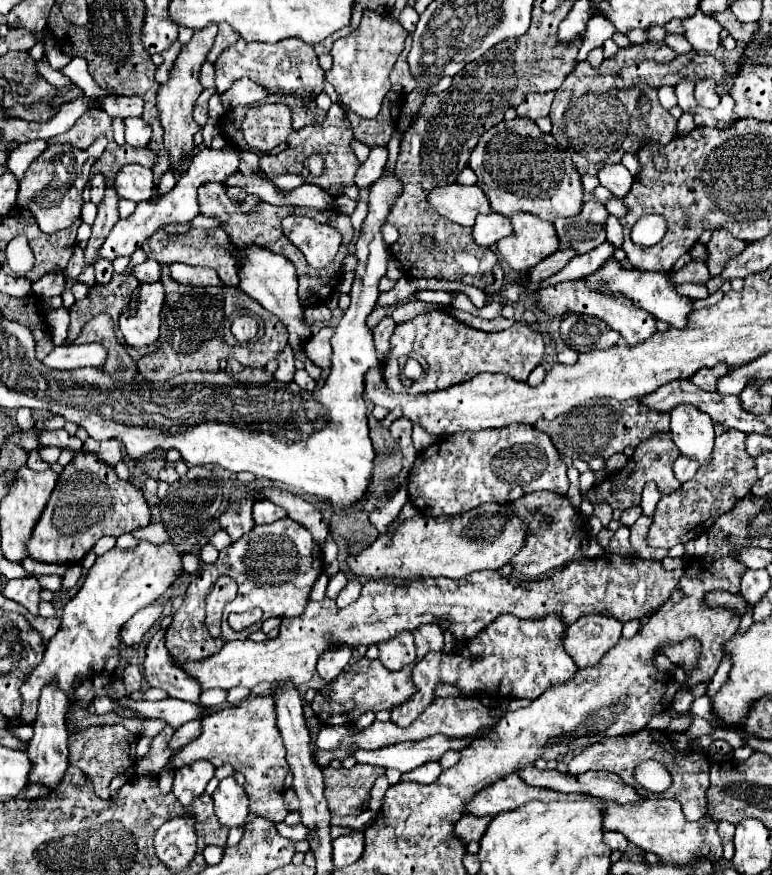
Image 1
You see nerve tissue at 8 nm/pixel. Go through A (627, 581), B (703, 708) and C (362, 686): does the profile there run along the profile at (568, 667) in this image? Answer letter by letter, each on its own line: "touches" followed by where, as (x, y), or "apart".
A: touches (518, 618)
B: apart
C: touches (413, 694)

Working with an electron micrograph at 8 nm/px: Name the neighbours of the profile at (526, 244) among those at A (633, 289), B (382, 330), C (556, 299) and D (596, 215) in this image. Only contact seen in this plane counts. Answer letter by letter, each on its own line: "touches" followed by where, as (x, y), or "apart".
A: apart
B: apart
C: apart
D: touches (557, 235)

